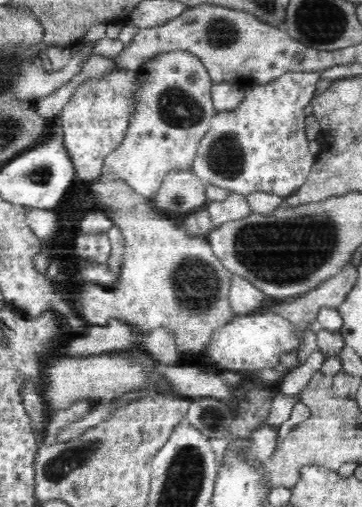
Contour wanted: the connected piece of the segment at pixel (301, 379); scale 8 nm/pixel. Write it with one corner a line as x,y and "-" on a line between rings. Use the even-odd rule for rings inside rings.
314,350
305,363
300,364
284,375
284,379
279,382
279,391
282,394
298,396
299,393
302,393
302,389
307,385
311,377
314,377
314,373
319,371
326,358
327,356
320,350

